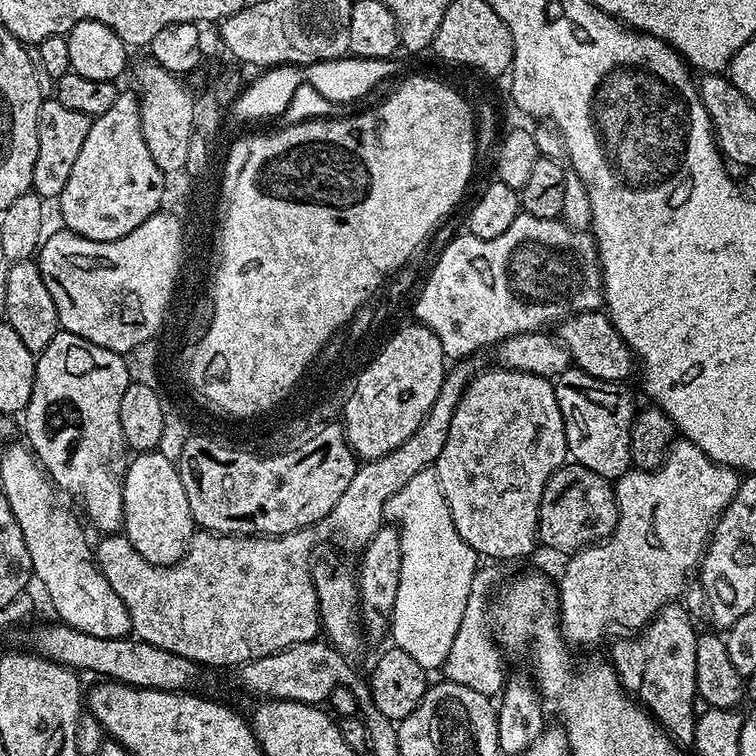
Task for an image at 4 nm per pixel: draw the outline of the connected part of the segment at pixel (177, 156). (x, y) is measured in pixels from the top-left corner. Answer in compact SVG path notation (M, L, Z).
M147 62L136 72L136 84L140 87L140 121L142 122L142 138L146 138L146 150L150 150L150 158L154 158L154 166L165 174L183 173L189 157L190 136L194 132L195 112L198 100L183 84L181 77L168 72L154 62Z

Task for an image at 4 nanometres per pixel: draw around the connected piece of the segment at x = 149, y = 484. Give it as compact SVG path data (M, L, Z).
M157 450L133 455L124 475L122 506L123 535L128 537L130 546L134 546L134 550L146 558L146 562L158 566L177 564L188 553L194 525L177 461L164 458Z

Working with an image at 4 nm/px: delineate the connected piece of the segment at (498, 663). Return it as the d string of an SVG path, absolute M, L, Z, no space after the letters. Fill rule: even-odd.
M488 564L488 567L479 567L470 584L469 597L466 600L465 613L462 614L460 627L448 656L445 658L442 667L443 677L454 682L456 685L467 686L472 690L476 690L489 698L499 695L503 691L504 681L506 679L506 671L504 672L504 658L497 641L492 633L489 624L490 612L488 616L488 604L490 602L490 594L498 582L498 572L495 565Z

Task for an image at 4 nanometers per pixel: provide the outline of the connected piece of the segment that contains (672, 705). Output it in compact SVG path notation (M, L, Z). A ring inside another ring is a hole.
M673 602L664 605L656 613L651 624L639 634L632 634L629 640L616 640L612 644L610 663L620 676L620 685L624 691L631 694L639 703L647 708L656 723L681 746L688 746L695 738L694 730L696 715L694 715L694 698L696 695L696 637L698 629L692 625L693 617L685 605Z

